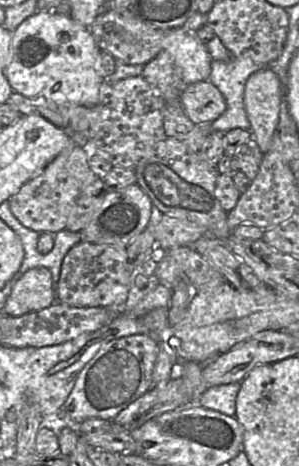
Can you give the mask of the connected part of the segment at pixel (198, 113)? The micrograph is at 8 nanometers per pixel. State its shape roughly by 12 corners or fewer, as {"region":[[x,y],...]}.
{"region":[[209,80],[185,85],[180,101],[195,124],[227,108]]}

